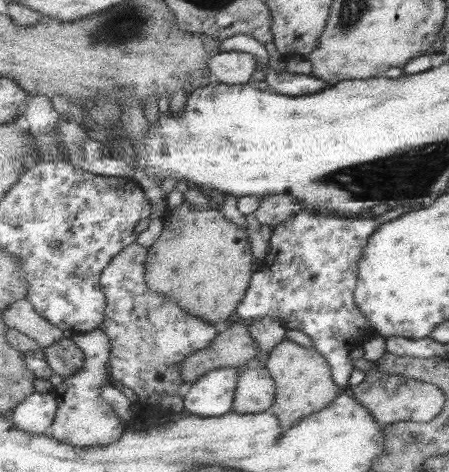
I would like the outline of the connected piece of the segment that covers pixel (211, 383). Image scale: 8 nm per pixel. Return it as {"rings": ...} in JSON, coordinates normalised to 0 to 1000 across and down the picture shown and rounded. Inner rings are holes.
{"rings":[[[483,782],[450,797],[410,843],[410,867],[439,881],[497,881],[528,847],[535,782]]]}

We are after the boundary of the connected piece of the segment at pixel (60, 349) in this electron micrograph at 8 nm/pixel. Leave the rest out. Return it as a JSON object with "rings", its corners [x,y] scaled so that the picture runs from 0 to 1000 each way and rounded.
{"rings":[[[156,708],[100,735],[98,748],[120,790],[138,801],[160,799],[189,773],[192,750]]]}

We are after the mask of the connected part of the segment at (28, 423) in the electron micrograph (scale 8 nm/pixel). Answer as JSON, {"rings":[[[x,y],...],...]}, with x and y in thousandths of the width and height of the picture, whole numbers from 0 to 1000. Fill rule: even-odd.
{"rings":[[[111,828],[100,835],[78,831],[22,875],[33,903],[60,917],[114,919],[134,852]]]}

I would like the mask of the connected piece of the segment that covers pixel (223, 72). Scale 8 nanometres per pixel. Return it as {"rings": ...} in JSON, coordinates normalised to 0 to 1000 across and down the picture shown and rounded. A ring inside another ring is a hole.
{"rings":[[[492,110],[474,121],[468,148],[479,174],[497,178],[550,178],[570,157],[575,123],[550,110]]]}

